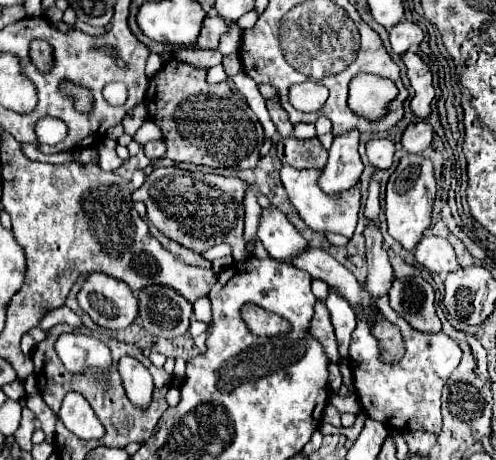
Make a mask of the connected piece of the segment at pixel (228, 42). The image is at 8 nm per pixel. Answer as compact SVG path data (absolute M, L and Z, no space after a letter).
M232 22L229 31L220 39L218 46L219 52L224 56L231 53L237 53L241 46L241 37L242 30L240 30L240 27L236 22Z

